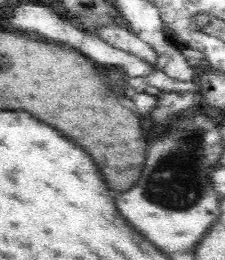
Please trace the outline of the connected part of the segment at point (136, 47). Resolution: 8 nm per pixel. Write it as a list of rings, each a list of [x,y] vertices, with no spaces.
[[[103,24],[94,27],[94,34],[115,49],[129,52],[151,64],[156,63],[156,55],[153,49],[143,43],[129,29],[120,28],[115,24]]]

